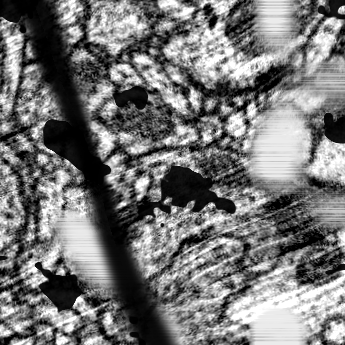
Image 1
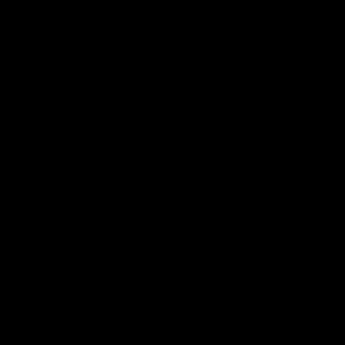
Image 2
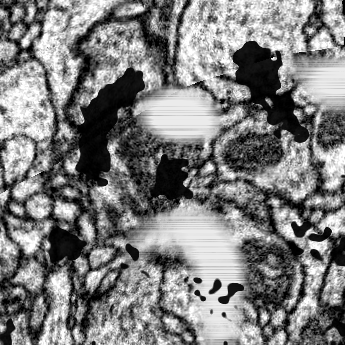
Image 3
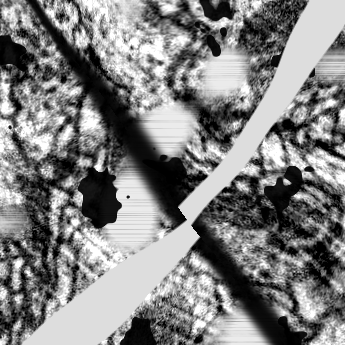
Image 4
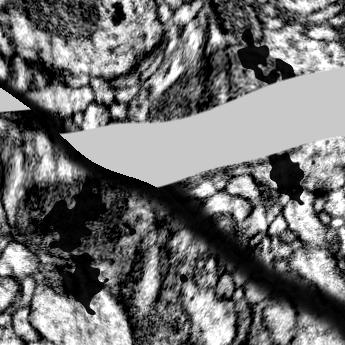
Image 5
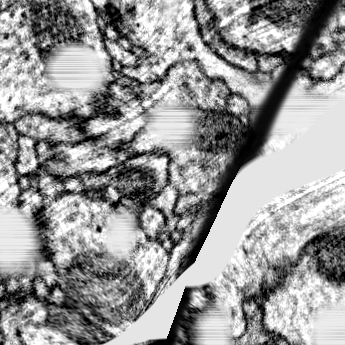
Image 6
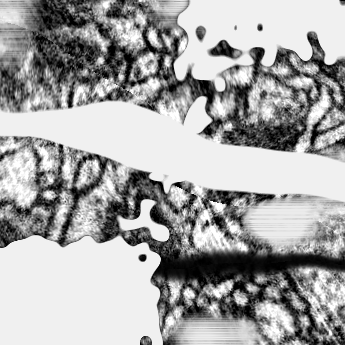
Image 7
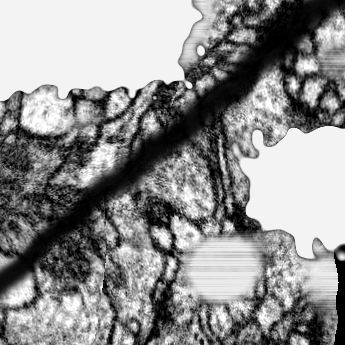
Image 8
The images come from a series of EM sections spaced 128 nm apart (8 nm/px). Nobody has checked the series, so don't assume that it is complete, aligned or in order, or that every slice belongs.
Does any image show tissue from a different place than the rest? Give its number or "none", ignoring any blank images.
3

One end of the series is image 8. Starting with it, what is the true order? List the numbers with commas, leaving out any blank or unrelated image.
8, 7, 5, 1, 4, 6

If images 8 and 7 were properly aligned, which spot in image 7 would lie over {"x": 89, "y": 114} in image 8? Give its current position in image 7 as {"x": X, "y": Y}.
{"x": 56, "y": 193}

